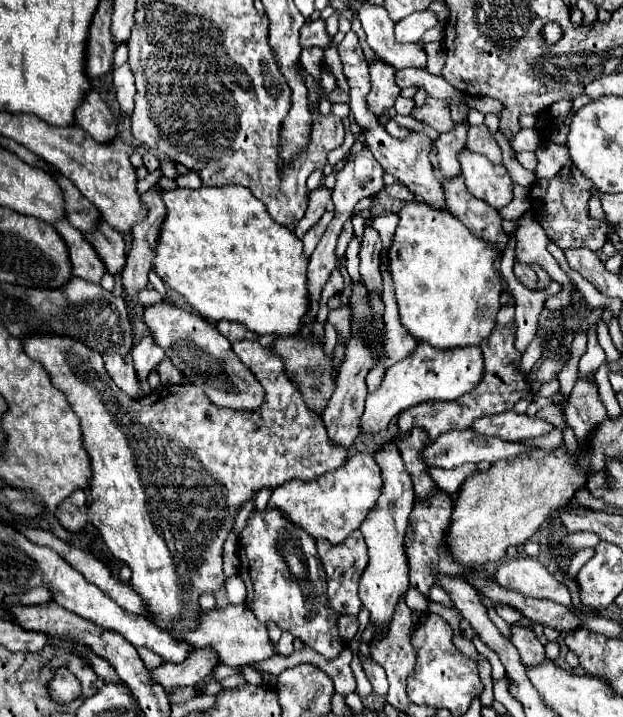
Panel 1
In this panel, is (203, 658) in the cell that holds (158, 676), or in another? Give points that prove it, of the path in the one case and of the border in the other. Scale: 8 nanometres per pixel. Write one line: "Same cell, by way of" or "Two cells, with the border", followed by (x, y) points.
Same cell, by way of (180, 678)

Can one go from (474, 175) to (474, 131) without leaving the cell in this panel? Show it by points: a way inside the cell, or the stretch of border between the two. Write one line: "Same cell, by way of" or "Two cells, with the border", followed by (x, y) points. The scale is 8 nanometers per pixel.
Two cells, with the border (466, 147), (471, 152), (483, 154), (483, 156), (486, 156), (489, 160), (491, 160), (493, 164), (499, 165), (500, 163), (502, 163)

